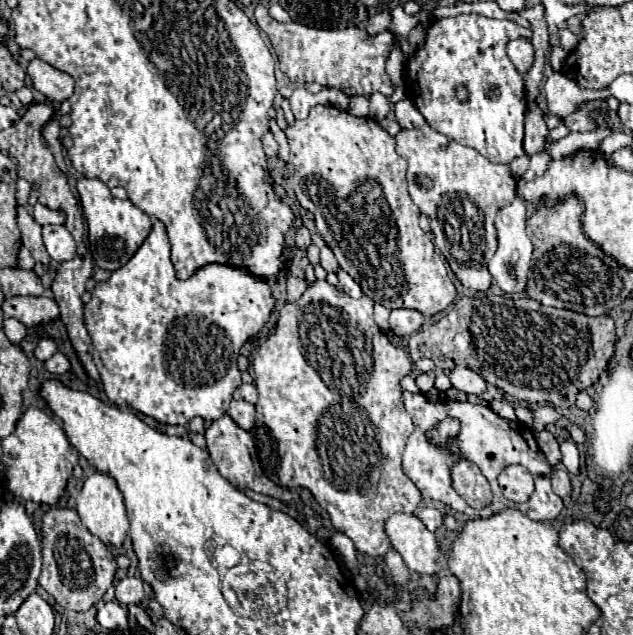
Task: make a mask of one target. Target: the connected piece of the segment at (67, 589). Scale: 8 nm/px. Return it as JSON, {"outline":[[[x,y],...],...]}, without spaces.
{"outline":[[[50,509],[42,517],[42,573],[38,583],[64,607],[72,611],[88,611],[112,587],[116,575],[116,559],[108,545],[94,537],[80,521],[74,509]]]}

